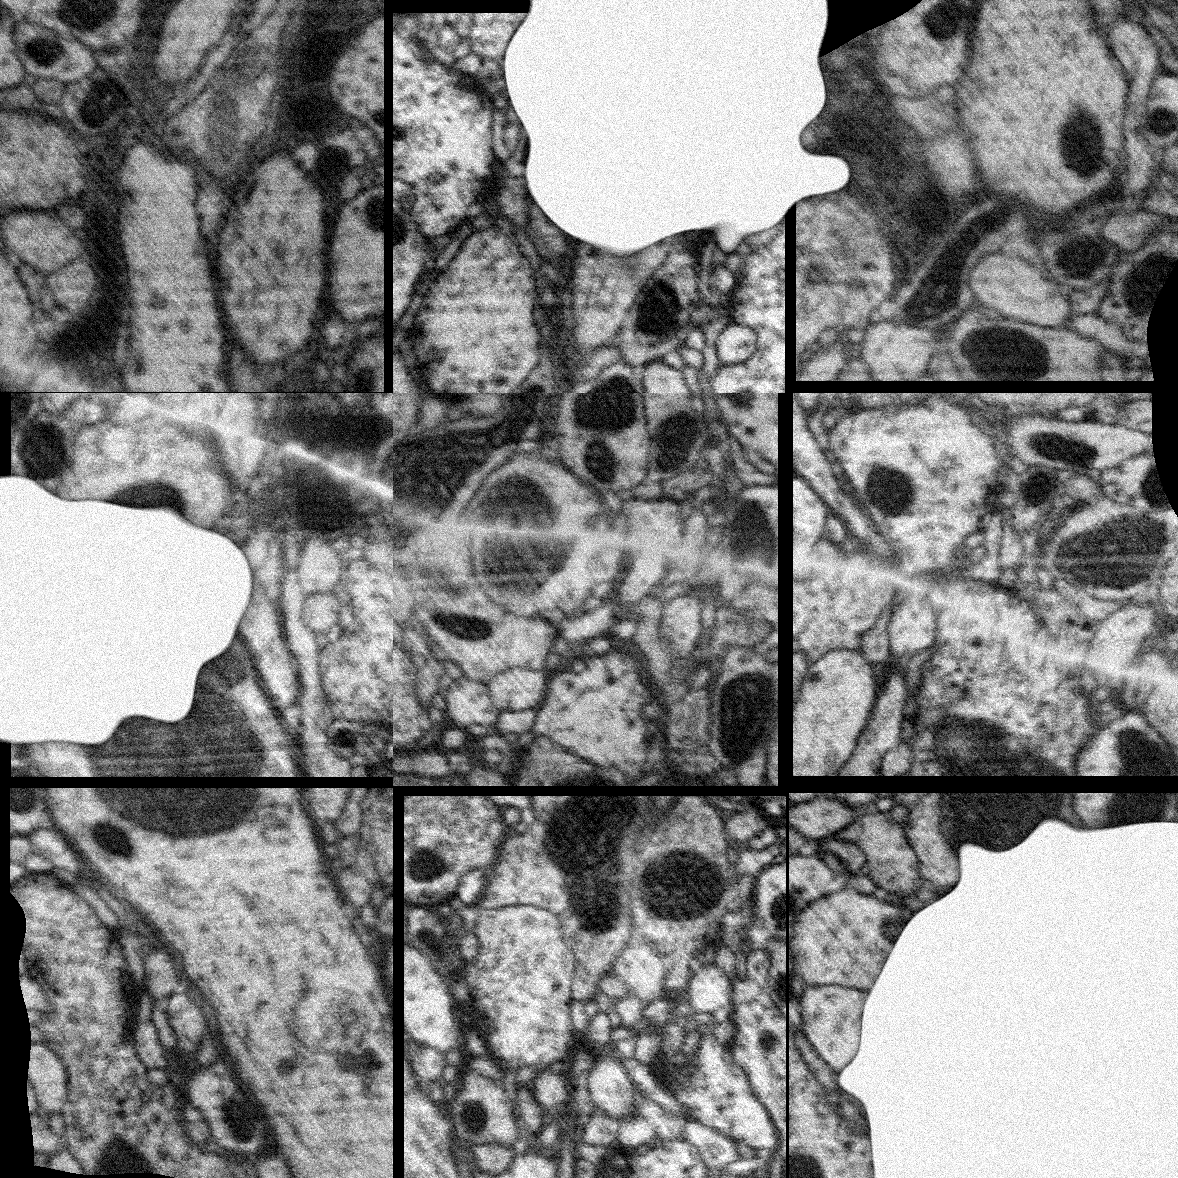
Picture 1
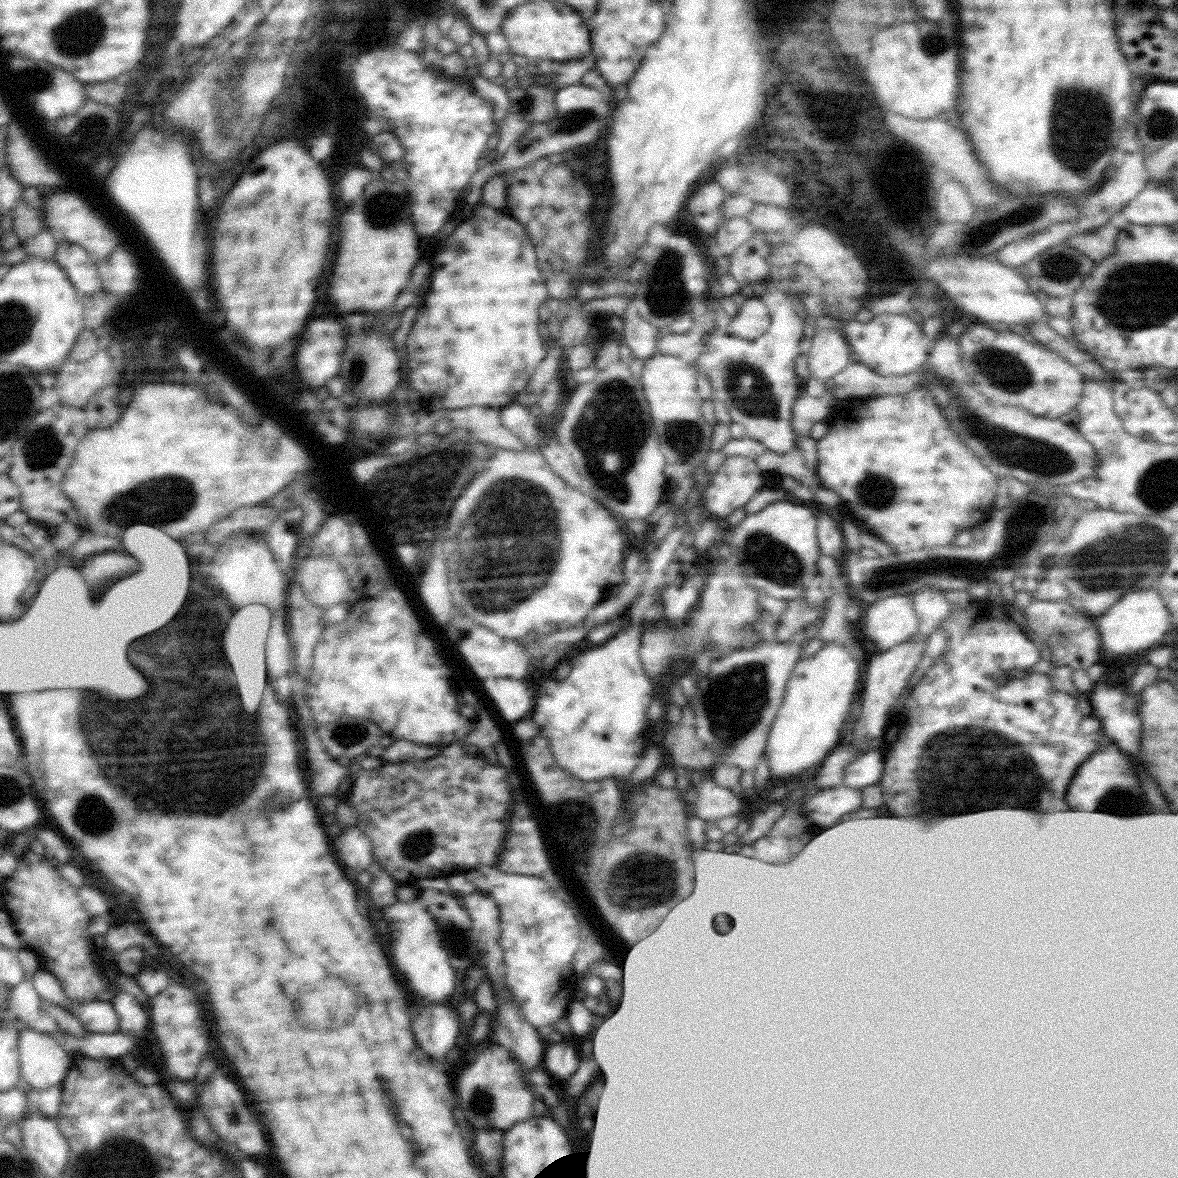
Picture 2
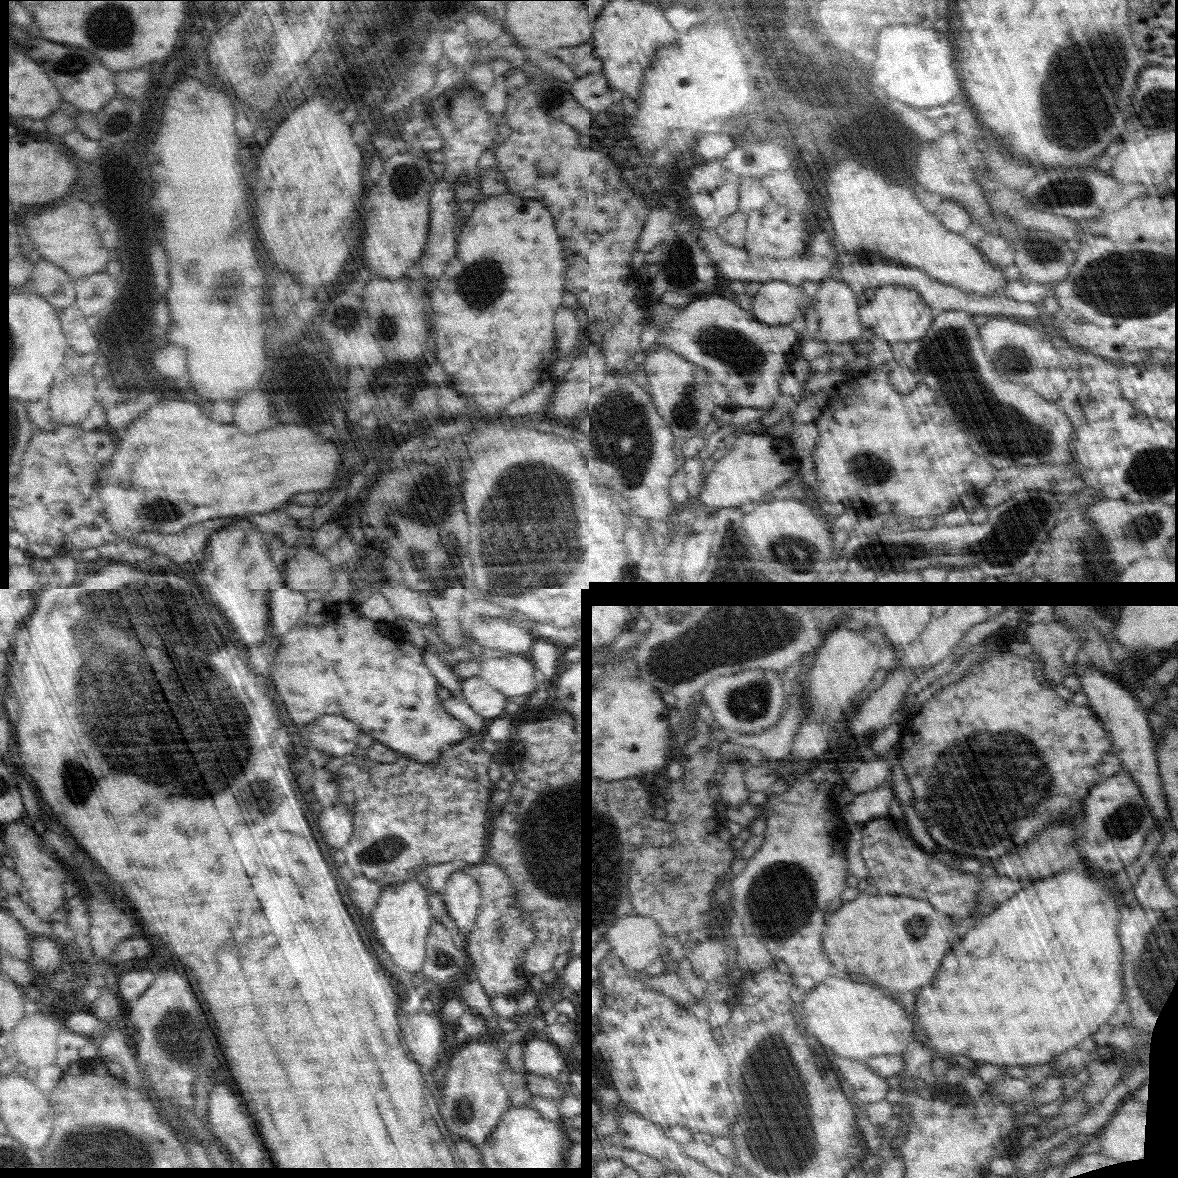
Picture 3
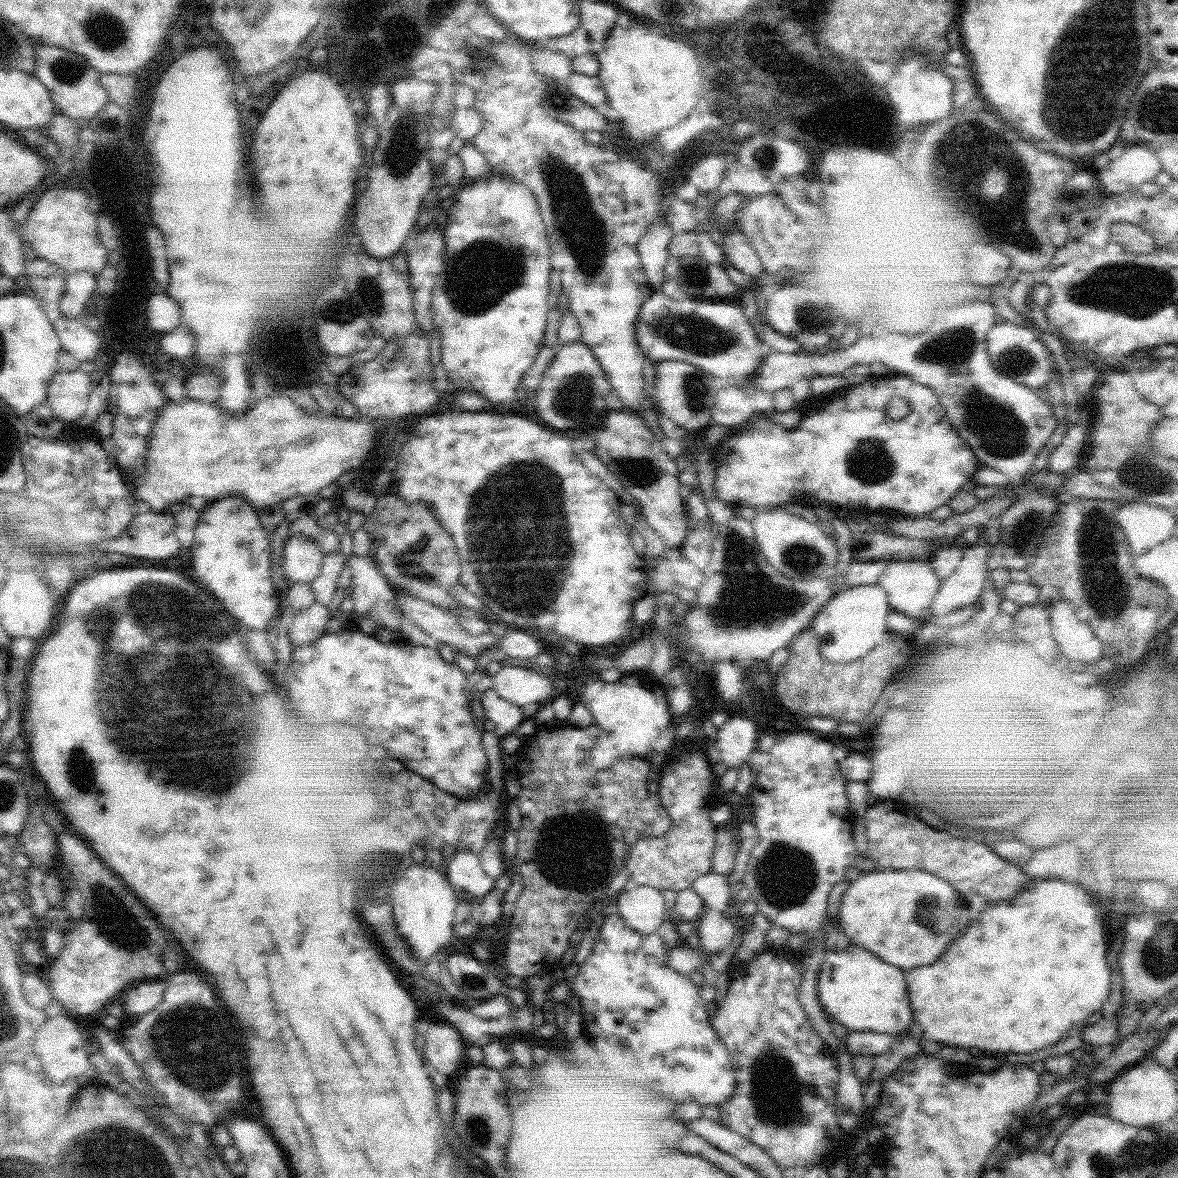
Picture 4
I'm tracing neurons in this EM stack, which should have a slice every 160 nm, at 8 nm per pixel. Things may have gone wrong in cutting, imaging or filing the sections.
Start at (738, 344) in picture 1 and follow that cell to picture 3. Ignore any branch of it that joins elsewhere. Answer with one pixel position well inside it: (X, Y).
(775, 304)

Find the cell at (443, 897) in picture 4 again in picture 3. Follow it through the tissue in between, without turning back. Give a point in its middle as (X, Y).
(402, 919)

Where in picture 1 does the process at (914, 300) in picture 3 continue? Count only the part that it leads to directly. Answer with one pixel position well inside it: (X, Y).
(896, 353)

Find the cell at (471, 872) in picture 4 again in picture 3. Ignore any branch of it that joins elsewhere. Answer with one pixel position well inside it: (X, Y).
(462, 900)

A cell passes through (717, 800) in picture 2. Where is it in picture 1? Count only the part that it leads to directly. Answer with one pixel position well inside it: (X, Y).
(742, 827)

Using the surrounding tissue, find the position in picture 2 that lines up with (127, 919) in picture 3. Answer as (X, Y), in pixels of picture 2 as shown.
(141, 926)

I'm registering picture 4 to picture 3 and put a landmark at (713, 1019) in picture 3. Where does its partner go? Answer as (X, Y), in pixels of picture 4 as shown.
(711, 1002)

